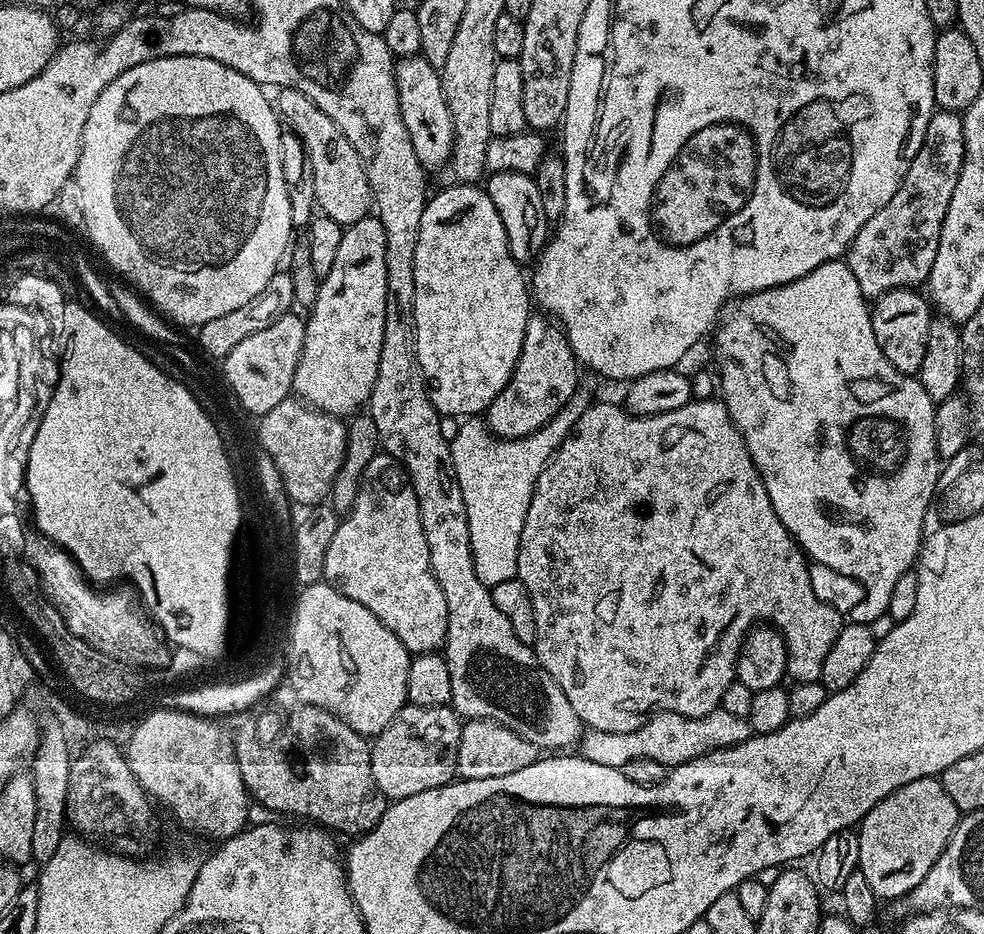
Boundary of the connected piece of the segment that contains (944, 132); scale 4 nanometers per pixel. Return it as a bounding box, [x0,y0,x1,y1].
[846,111,964,298]

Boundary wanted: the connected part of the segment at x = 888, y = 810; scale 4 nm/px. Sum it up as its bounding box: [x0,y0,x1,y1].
[858,776,962,902]

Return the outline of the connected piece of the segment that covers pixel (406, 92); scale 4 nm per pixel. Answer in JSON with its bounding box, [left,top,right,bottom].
[395,55,456,170]

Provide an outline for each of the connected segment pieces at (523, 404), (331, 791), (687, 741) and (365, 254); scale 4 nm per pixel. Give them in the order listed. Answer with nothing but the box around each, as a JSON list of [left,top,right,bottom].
[[486,319,578,440],[234,690,386,838],[578,710,750,770],[292,214,386,418]]

